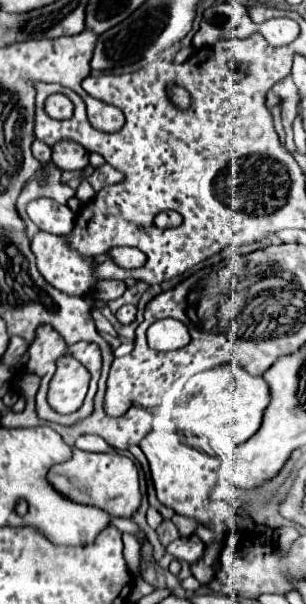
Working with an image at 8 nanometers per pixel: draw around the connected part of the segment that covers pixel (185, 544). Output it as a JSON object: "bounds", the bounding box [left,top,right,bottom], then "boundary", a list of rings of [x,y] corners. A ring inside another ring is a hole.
{"bounds":[167,536,205,564],"boundary":[[[185,536],[185,538],[177,538],[175,542],[171,542],[167,546],[167,550],[177,558],[177,560],[185,560],[189,564],[197,564],[203,560],[205,556],[205,544],[199,536]]]}

